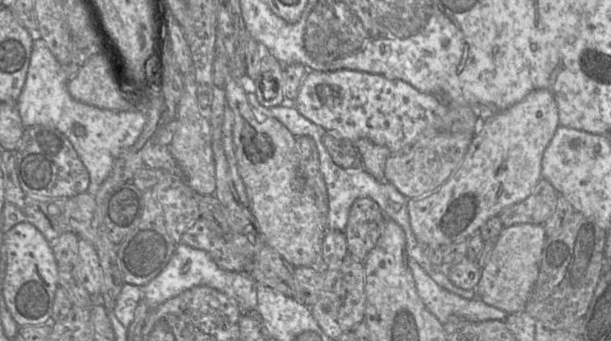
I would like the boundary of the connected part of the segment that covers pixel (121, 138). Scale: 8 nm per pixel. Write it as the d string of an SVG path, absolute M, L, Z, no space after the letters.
M42 39L33 41L24 86L16 103L24 127L46 125L62 132L89 173L87 193L95 196L115 160L134 145L146 123L146 107L137 111L112 111L75 100L67 87L67 73Z

